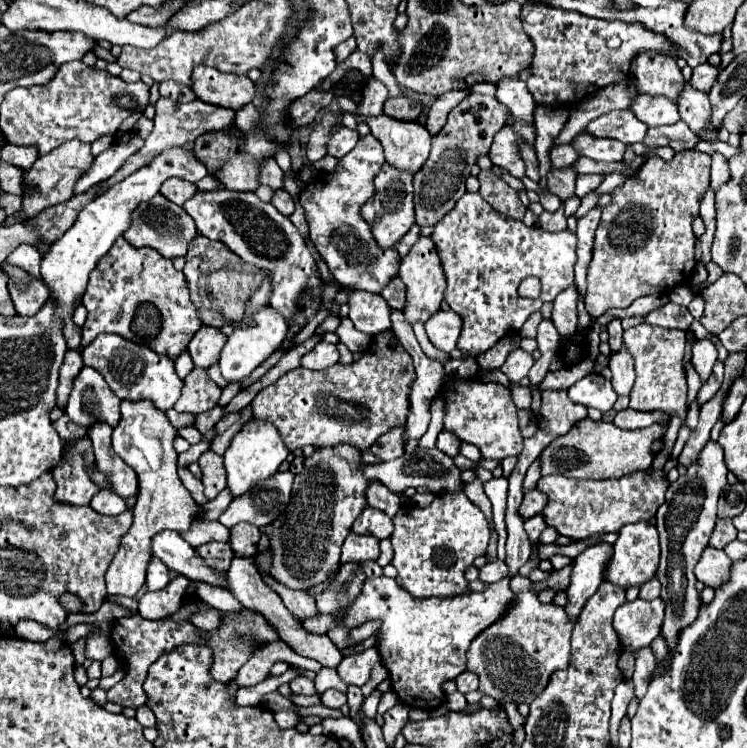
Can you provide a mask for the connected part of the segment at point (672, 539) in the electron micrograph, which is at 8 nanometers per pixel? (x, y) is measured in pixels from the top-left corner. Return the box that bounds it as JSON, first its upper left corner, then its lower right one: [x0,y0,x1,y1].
[656,442,728,648]

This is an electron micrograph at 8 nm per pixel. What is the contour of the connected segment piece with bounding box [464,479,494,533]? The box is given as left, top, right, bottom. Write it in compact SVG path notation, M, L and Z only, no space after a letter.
M475 479L470 483L466 483L464 493L474 504L480 507L482 512L485 514L490 532L492 533L494 531L492 505L484 492L482 482Z

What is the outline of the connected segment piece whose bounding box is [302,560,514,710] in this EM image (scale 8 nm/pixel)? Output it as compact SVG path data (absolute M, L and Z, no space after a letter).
M508 560L510 574L488 586L484 592L472 592L464 596L450 598L426 598L416 600L404 592L394 578L378 576L366 578L360 596L352 600L352 606L342 614L322 614L302 620L304 628L314 634L326 634L336 626L356 628L360 624L380 620L376 632L376 648L382 658L382 664L390 672L390 682L400 702L410 708L434 710L444 702L442 682L454 680L460 672L466 670L466 650L470 642L492 622L496 622L506 606L512 602L512 592L508 586L510 576L514 576L514 560Z

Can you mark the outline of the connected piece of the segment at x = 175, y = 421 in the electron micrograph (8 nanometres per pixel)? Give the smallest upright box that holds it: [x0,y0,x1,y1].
[166,408,196,430]

